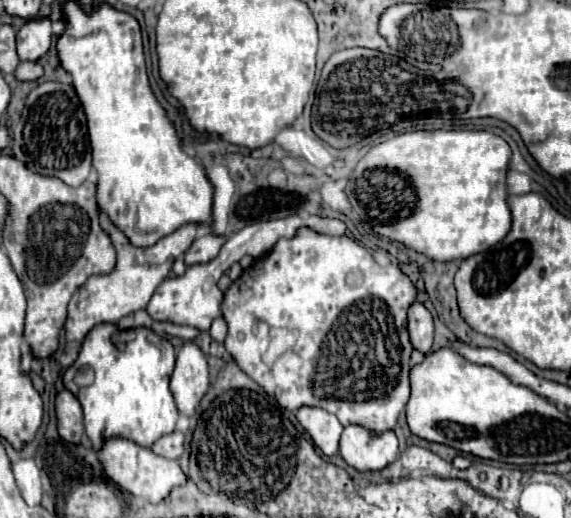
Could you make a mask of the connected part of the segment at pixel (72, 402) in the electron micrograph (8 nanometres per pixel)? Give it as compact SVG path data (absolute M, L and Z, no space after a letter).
M63 389L57 395L55 411L57 411L59 435L69 443L79 443L85 429L83 429L83 411L77 397L71 391Z

